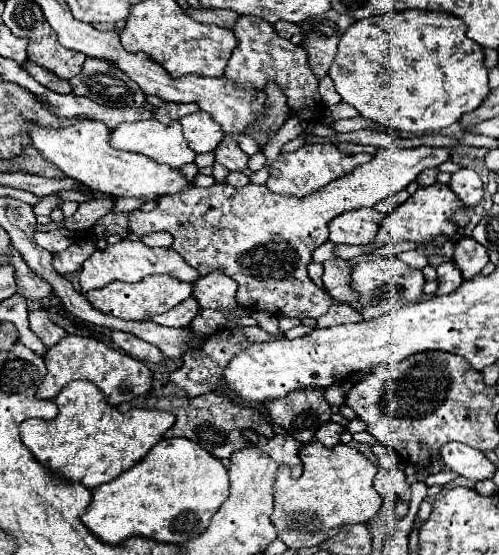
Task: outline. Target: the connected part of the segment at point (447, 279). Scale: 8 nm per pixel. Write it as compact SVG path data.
M446 261L446 263L438 265L436 273L438 273L438 291L434 295L422 295L422 299L430 299L430 297L436 297L436 295L452 293L462 283L462 273L460 273L460 269L454 267L454 261Z

